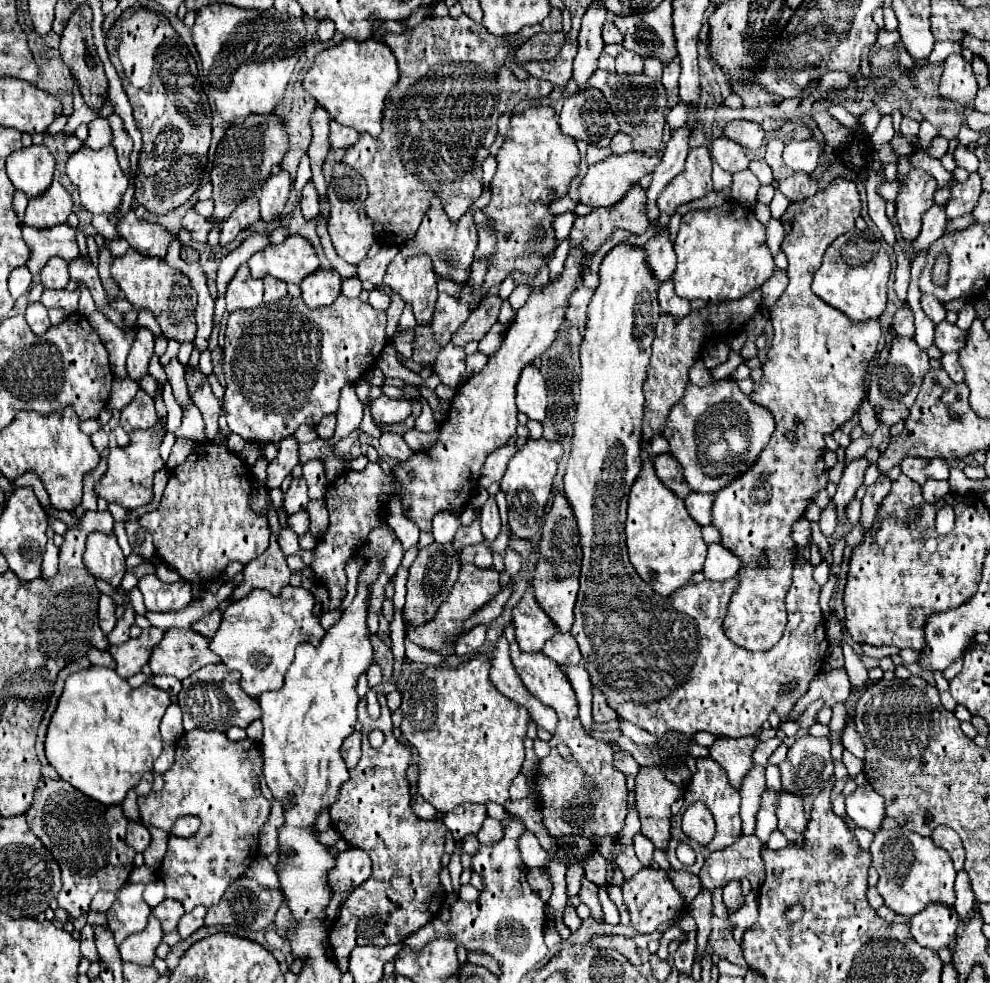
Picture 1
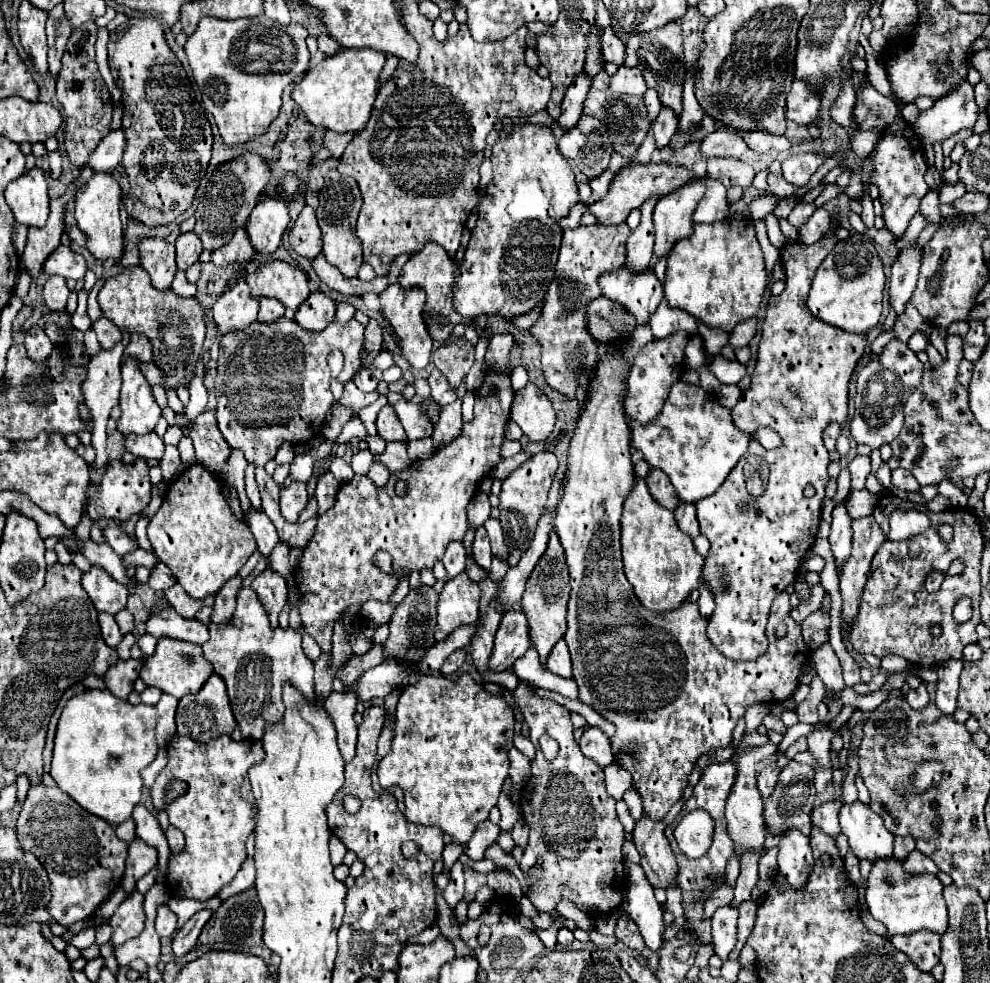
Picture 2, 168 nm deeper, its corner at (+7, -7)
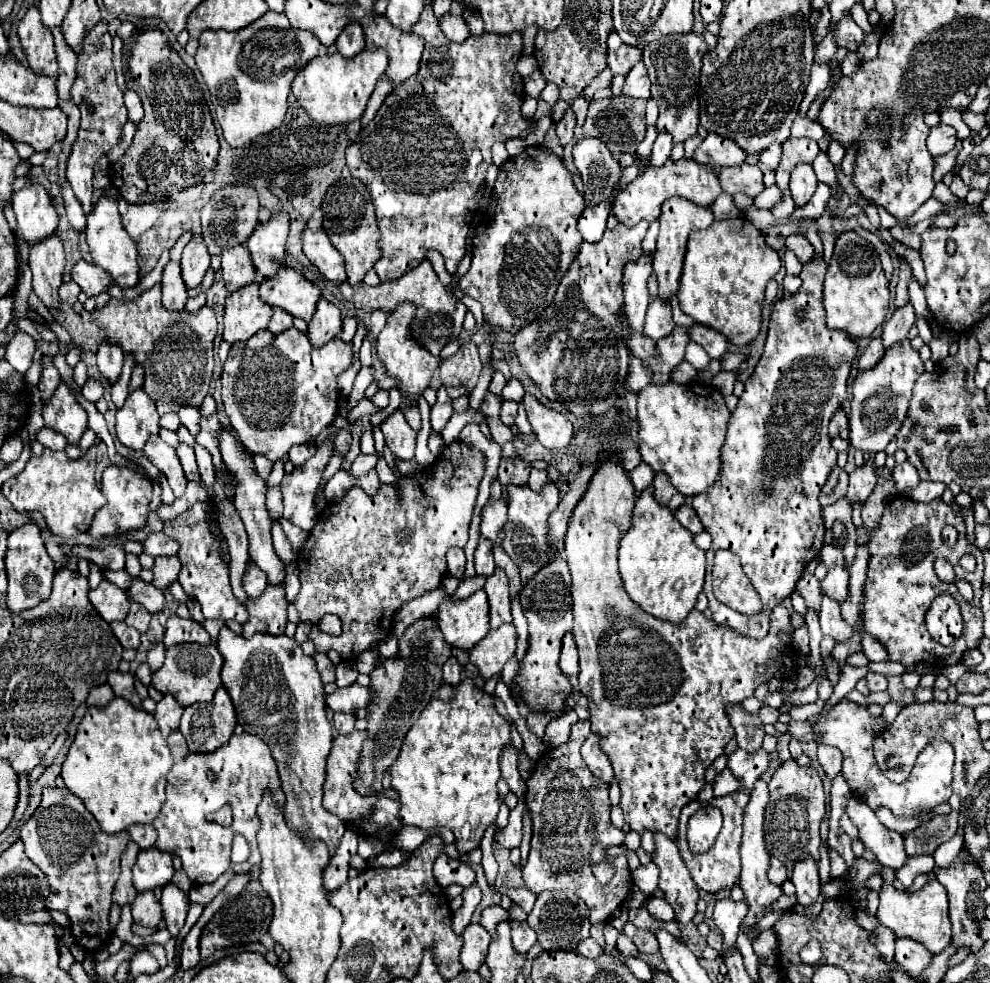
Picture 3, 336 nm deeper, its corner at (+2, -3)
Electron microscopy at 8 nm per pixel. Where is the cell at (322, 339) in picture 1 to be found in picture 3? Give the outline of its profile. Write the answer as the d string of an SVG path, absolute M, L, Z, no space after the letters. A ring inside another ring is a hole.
M291 329L283 335L271 335L271 331L259 331L255 339L247 343L235 343L221 375L221 399L225 413L235 429L239 441L253 455L265 455L269 461L279 461L293 445L315 443L317 435L335 419L339 405L337 377L351 365L351 343L343 343L335 337L321 349L311 347L305 333Z

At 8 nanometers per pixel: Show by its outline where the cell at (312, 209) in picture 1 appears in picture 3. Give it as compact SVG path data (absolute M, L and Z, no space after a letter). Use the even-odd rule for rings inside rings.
M305 229L303 233L303 251L307 259L319 269L319 273L335 283L335 287L343 285L347 281L345 273L345 261L343 255L331 245L325 231L313 233L311 229Z

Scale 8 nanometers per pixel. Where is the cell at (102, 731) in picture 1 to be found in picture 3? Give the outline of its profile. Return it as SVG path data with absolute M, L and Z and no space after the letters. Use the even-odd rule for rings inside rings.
M113 699L107 705L107 709L87 709L83 721L77 727L77 735L67 753L67 759L63 763L61 777L67 789L73 795L77 795L85 803L87 811L97 819L101 831L113 835L137 823L141 825L153 823L153 819L159 815L165 803L165 787L167 787L165 777L171 765L173 757L165 737L157 727L155 717L145 713L143 709L131 707L131 703L127 703L125 699Z

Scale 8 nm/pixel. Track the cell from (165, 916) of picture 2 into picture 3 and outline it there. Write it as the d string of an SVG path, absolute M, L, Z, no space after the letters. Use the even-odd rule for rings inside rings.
M169 883L167 887L163 887L161 905L163 905L167 929L171 931L173 937L177 937L177 933L185 925L185 917L187 917L187 911L189 911L189 895L183 893L177 885Z

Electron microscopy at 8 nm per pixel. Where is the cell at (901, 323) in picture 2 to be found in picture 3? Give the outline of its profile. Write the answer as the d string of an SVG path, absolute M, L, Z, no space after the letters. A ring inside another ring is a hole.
M911 277L911 281L909 281L909 303L913 305L913 309L915 309L917 315L921 315L925 319L931 317L931 313L927 309L927 303L925 303L925 293L919 287L919 283L917 283L915 277Z

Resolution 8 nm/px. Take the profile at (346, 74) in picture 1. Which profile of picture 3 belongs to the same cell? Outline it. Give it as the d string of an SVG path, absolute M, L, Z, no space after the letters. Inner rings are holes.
M365 49L359 55L355 55L353 59L345 59L341 53L333 53L333 55L327 53L327 55L319 55L319 57L311 59L297 73L297 77L291 85L291 91L293 91L295 99L299 101L299 105L317 123L345 125L363 115L365 105L385 69L387 69L387 53L379 51L379 49L375 49L375 51Z

